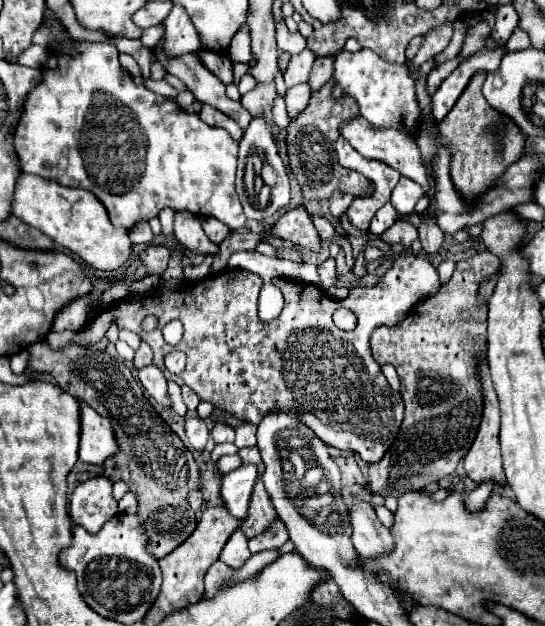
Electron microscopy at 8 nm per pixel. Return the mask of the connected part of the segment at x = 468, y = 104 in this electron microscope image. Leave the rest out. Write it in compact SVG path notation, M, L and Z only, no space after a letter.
M477 71L471 77L465 91L461 93L461 97L457 99L455 107L447 113L447 117L443 121L439 121L441 137L453 145L451 177L453 177L455 187L459 189L459 193L463 193L465 199L467 197L475 199L485 189L489 189L497 181L497 177L501 177L505 173L505 169L509 165L519 161L519 157L523 155L523 149L525 149L525 135L519 129L519 125L511 117L499 113L485 101L485 97L481 93L481 85L483 85L485 77L487 77L487 73Z

